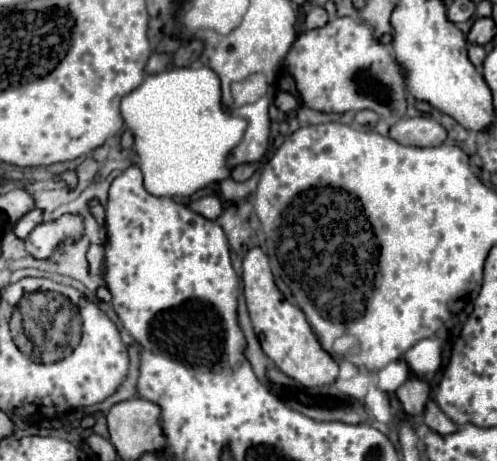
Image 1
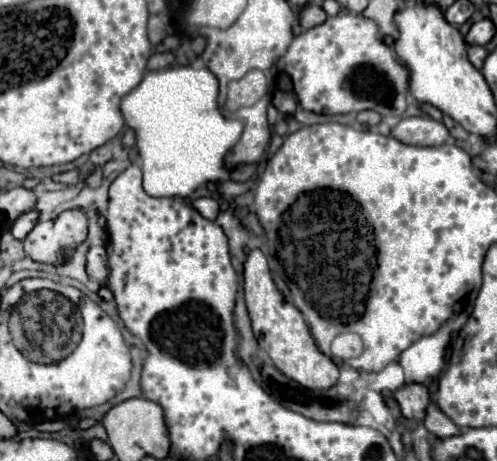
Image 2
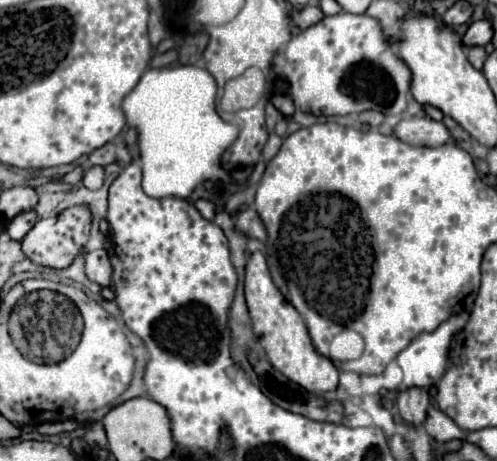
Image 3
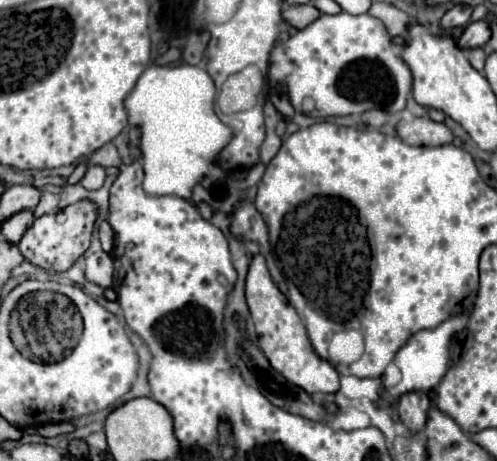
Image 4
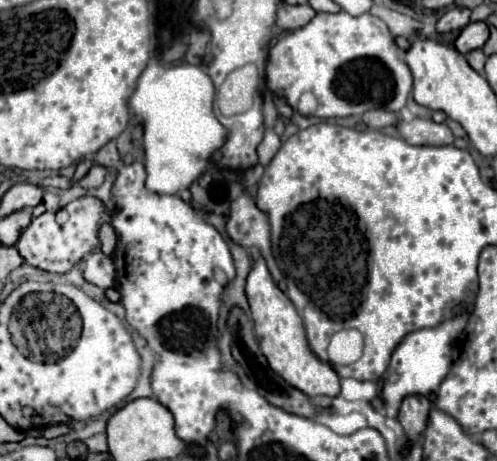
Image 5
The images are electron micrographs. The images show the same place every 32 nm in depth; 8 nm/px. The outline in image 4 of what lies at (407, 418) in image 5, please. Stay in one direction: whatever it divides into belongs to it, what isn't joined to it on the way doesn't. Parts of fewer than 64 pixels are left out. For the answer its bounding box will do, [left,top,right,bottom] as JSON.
[398,392,430,432]

